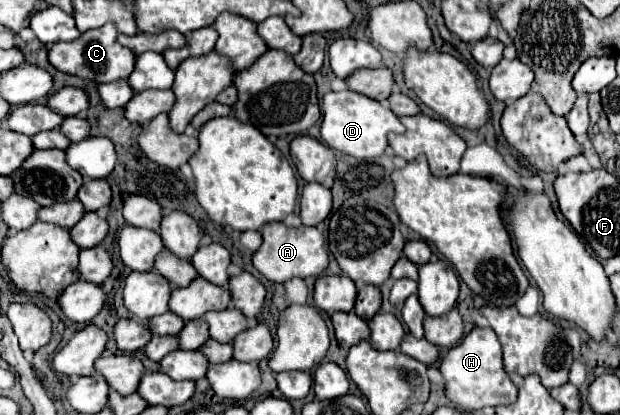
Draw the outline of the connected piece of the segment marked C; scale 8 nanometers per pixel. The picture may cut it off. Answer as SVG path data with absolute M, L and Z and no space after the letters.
M105 24L101 28L83 32L73 42L53 44L49 48L49 62L65 74L73 74L73 76L87 78L93 82L113 82L113 80L127 78L133 72L135 56L133 56L133 52L129 52L129 48L125 48L117 42L117 28L113 24Z

